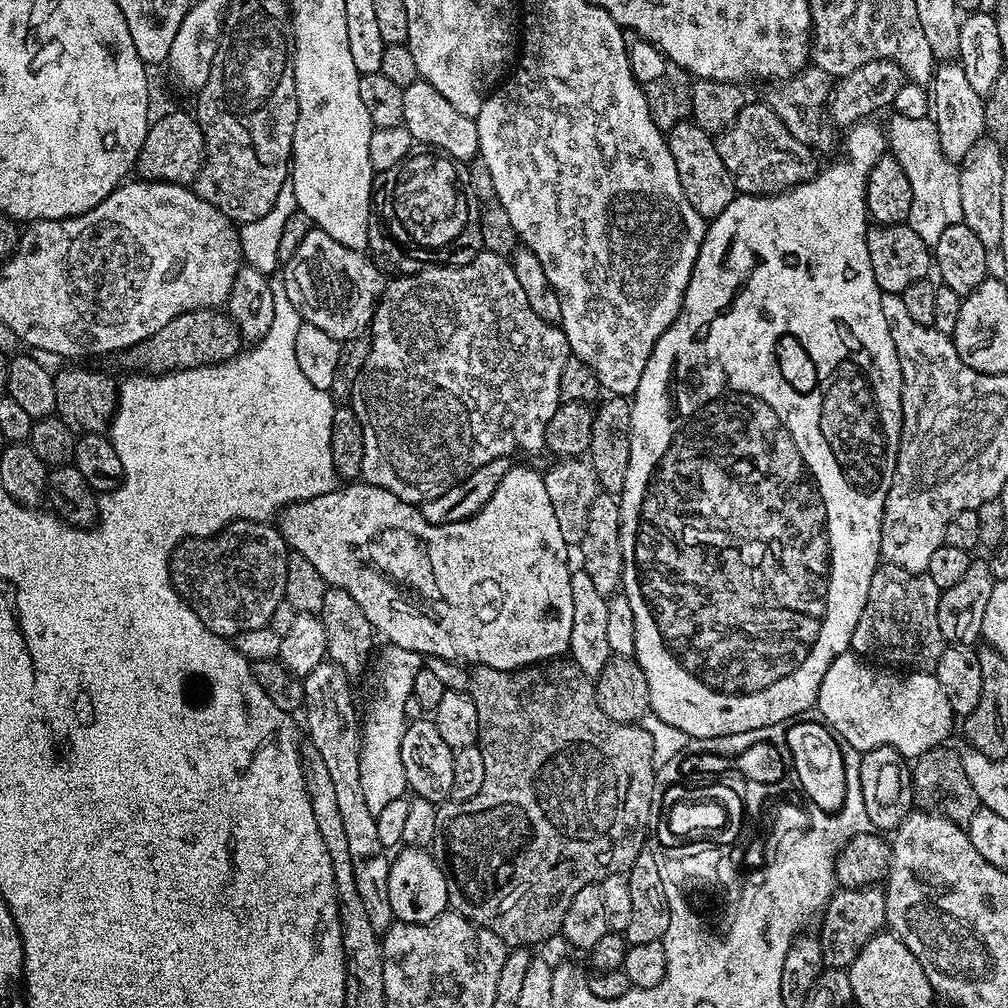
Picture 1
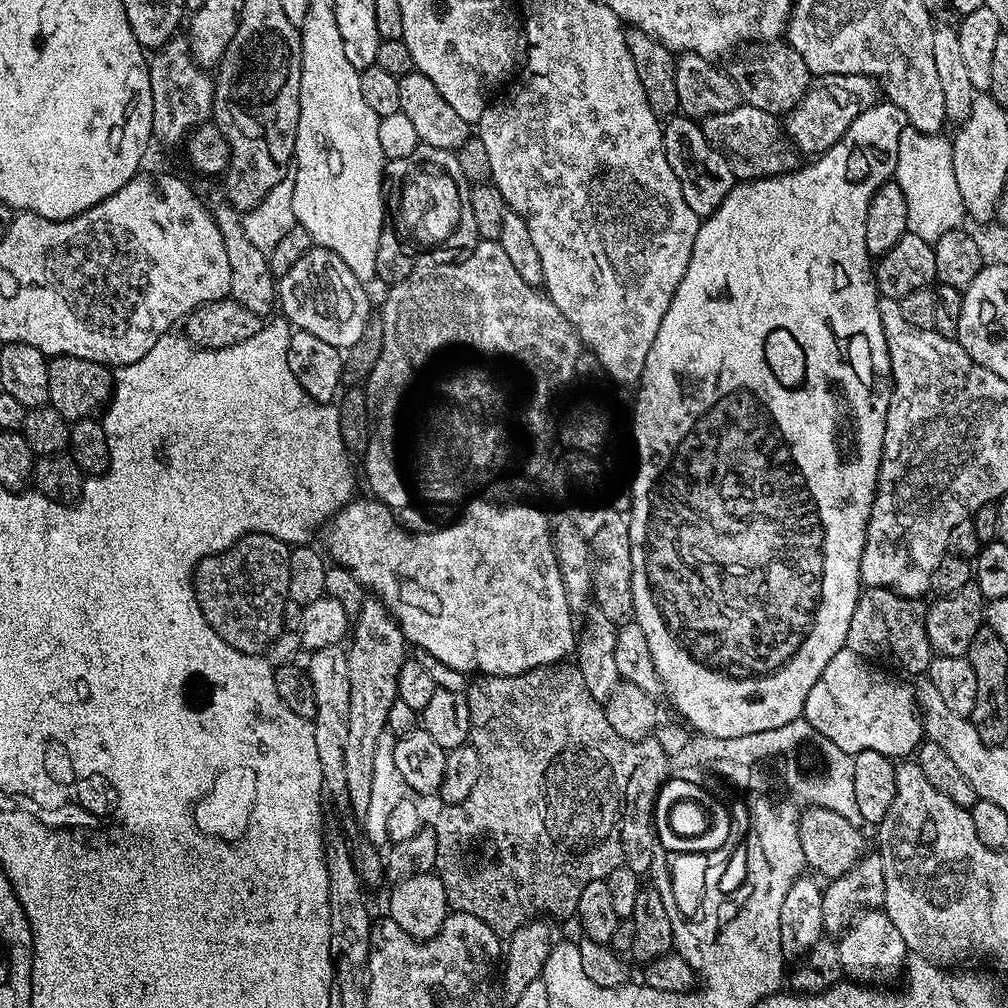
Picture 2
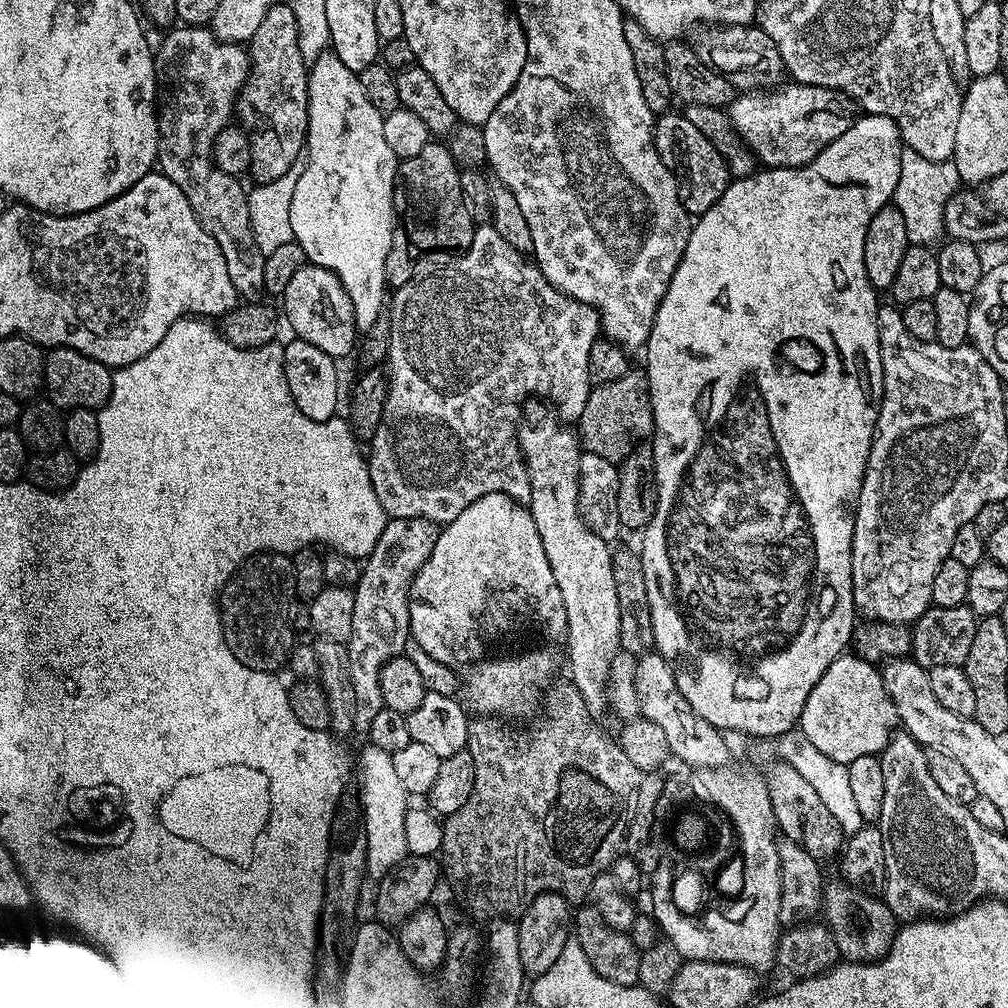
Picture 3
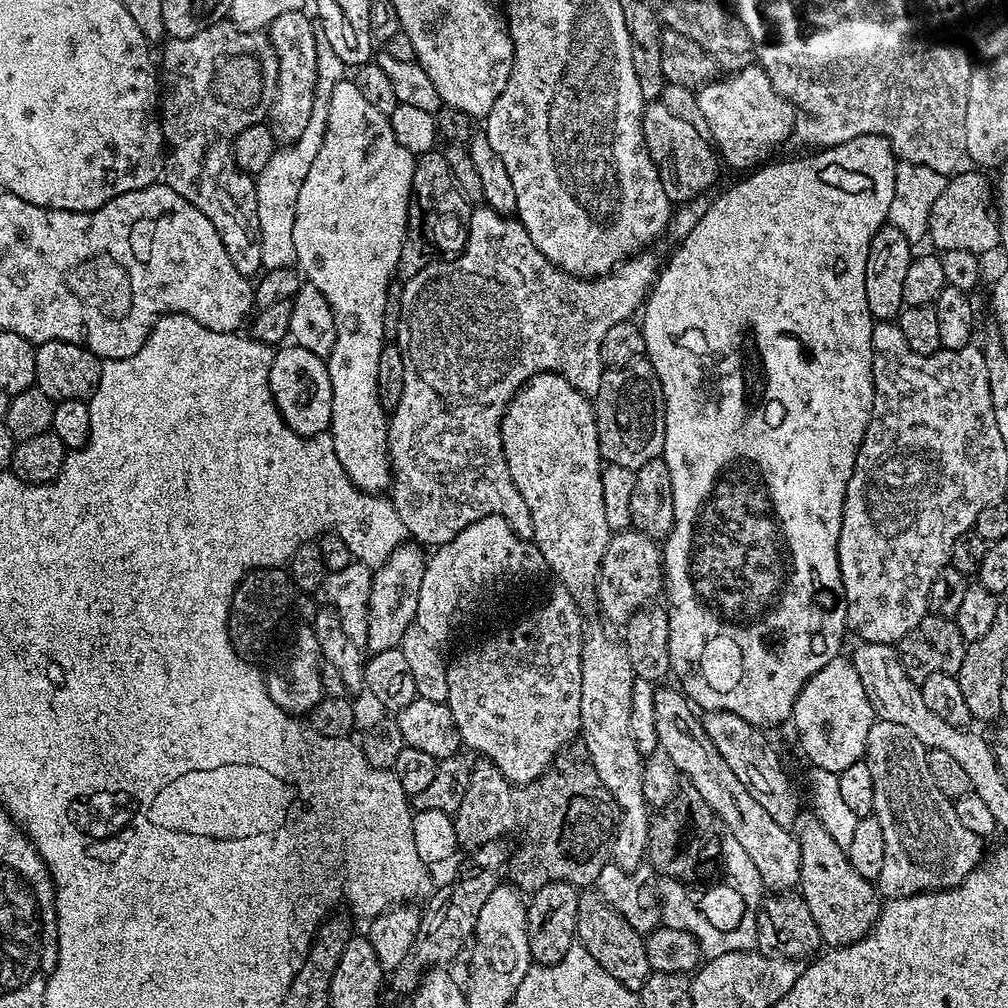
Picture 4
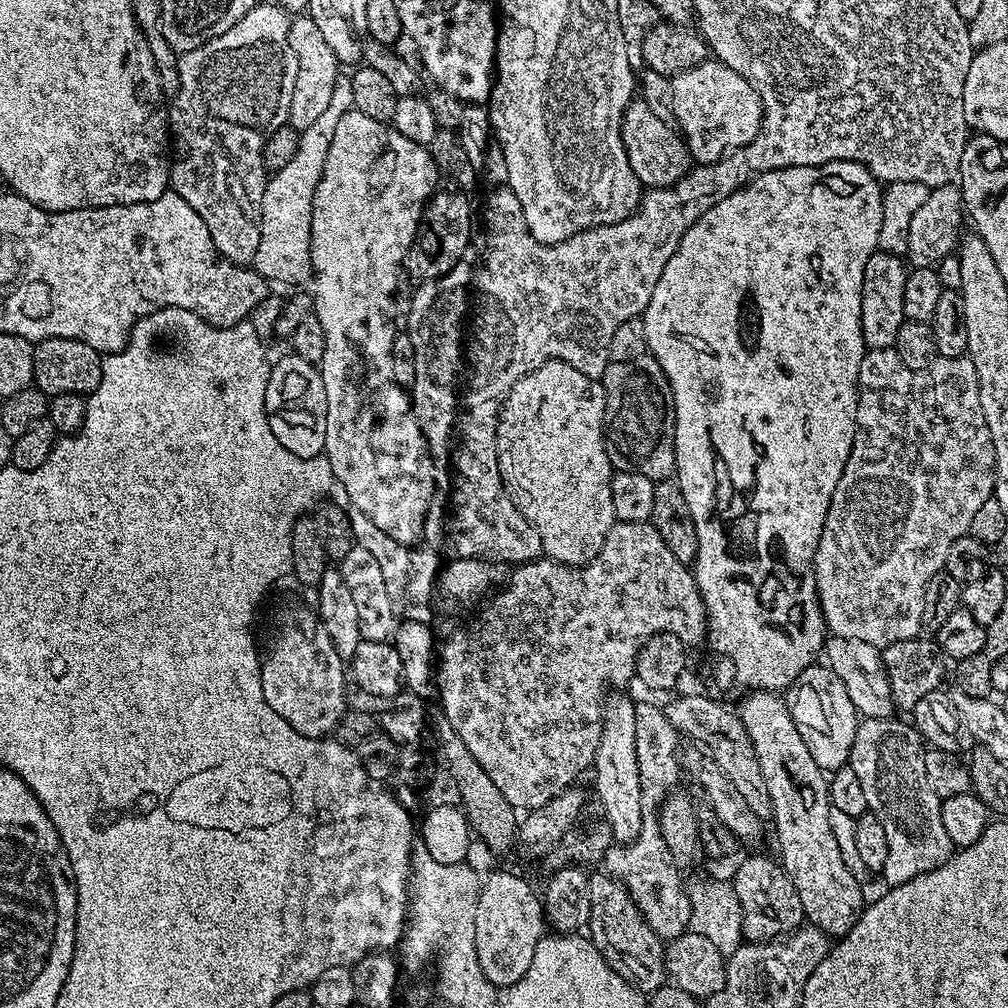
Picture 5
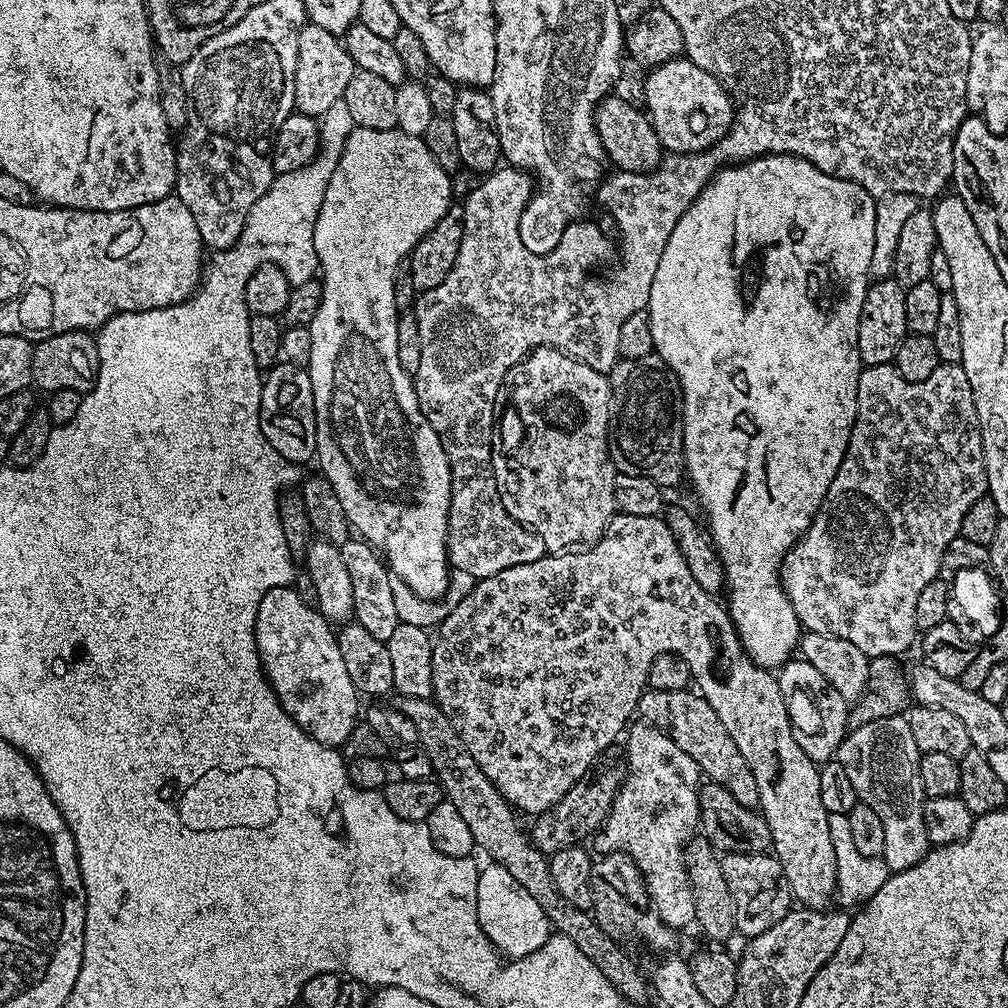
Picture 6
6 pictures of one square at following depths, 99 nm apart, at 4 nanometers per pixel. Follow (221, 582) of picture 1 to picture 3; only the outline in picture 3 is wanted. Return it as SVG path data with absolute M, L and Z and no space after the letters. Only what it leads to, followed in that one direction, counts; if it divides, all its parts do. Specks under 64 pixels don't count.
M261 552L245 560L228 577L223 588L218 596L218 607L226 646L230 646L238 662L254 670L275 673L276 667L289 659L293 643L292 628L288 625L292 620L292 600L296 596L292 556Z

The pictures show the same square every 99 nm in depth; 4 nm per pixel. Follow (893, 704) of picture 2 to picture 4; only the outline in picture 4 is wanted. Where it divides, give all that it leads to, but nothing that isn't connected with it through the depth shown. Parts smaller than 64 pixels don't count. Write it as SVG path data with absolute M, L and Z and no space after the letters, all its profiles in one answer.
M848 658L826 662L818 674L804 683L790 717L791 723L796 723L805 754L813 760L811 763L837 774L846 770L846 766L854 766L854 762L865 759L870 726L877 719L876 710L862 686L862 678L858 678L858 670L854 670Z

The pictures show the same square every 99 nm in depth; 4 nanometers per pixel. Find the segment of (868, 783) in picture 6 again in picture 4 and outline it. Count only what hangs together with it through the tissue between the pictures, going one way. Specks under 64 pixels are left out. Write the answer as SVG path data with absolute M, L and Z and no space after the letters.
M877 719L876 723L870 726L868 745L864 754L866 763L870 766L870 775L874 777L874 815L878 818L878 822L882 822L882 835L886 837L886 858L882 862L882 874L878 881L878 891L881 897L897 900L903 896L917 896L920 892L941 892L947 888L957 888L980 865L980 861L985 859L985 841L978 834L966 830L966 826L962 826L962 822L958 819L956 813L955 803L946 794L942 794L942 790L938 790L938 786L934 783L934 778L930 774L928 749L922 742L918 742L918 738L914 738L914 734L910 734L910 730L906 730L906 726L898 726L898 722L886 722Z

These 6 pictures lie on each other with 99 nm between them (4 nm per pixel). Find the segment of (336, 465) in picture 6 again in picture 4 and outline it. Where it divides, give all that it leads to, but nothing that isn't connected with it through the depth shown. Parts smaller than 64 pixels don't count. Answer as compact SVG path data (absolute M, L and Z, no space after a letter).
M345 78L342 82L338 82L338 86L334 86L328 105L330 112L326 114L326 138L322 138L322 150L318 150L318 158L310 165L310 170L306 174L306 182L302 182L302 190L298 190L296 221L294 222L294 250L303 279L318 290L322 290L326 302L330 302L330 310L334 314L336 323L334 350L327 356L326 363L332 387L330 435L334 442L335 453L338 454L338 462L342 462L342 470L346 470L350 482L354 482L356 488L361 488L362 491L369 494L380 494L383 493L383 488L385 491L392 482L392 461L388 459L388 421L390 416L381 400L382 385L379 382L379 356L386 345L384 328L386 329L386 317L390 303L390 297L386 290L392 276L394 280L404 239L408 237L408 203L412 197L412 179L417 157L413 156L410 150L406 150L406 146L398 146L388 117L382 115L378 110L374 110L374 106L370 106L370 102L366 102L366 98L362 98L362 90L358 90L358 86L351 79Z

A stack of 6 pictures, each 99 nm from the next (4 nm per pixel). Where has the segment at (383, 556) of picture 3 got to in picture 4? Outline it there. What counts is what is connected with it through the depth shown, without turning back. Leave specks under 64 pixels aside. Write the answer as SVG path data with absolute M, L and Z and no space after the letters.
M405 542L392 551L390 558L381 568L373 571L372 585L370 586L370 606L368 607L368 642L366 645L369 653L399 648L402 634L406 634L409 626L416 623L418 594L424 584L425 563L425 549L419 543Z

